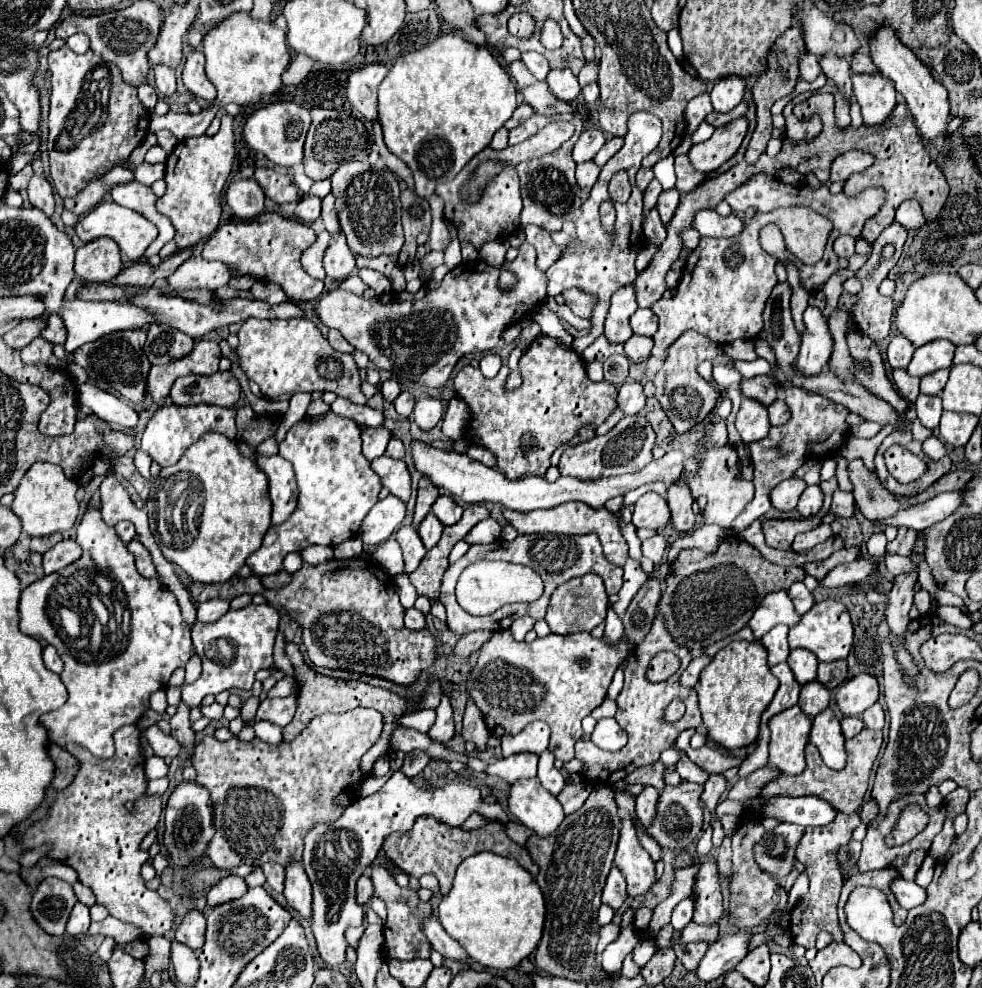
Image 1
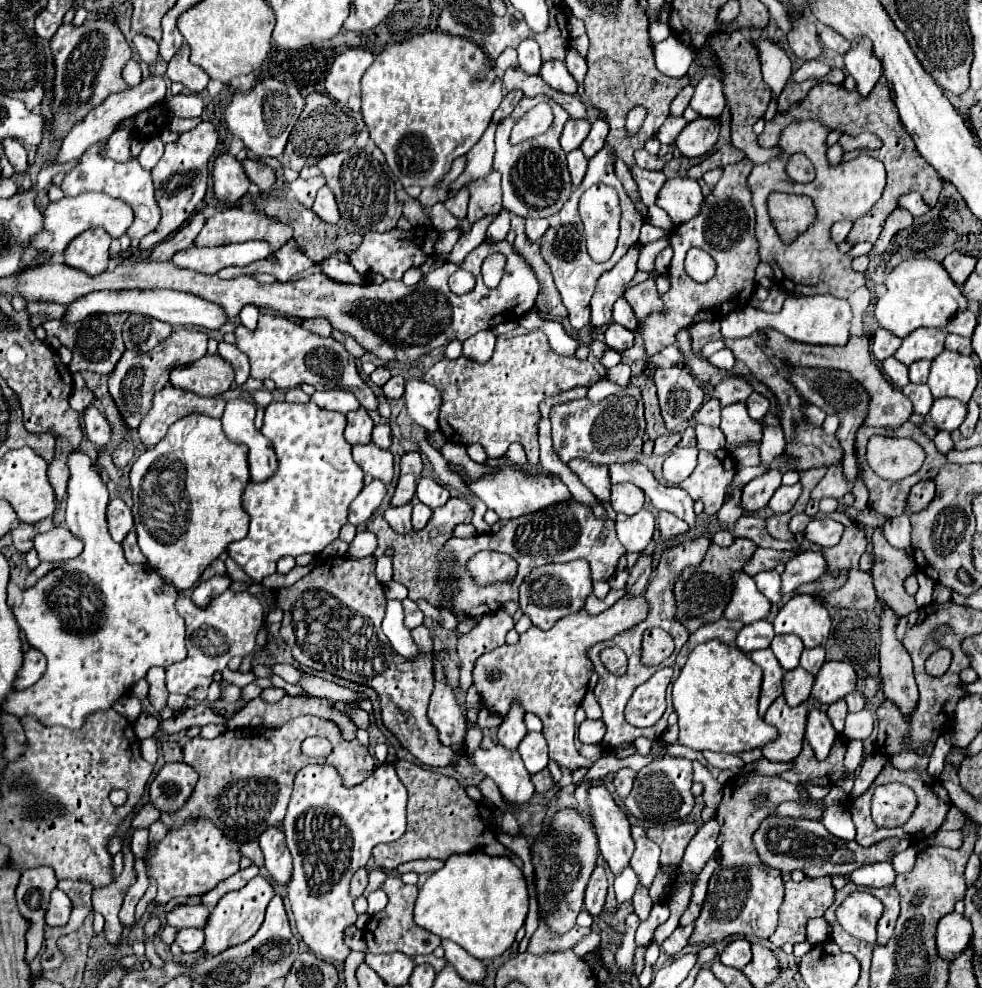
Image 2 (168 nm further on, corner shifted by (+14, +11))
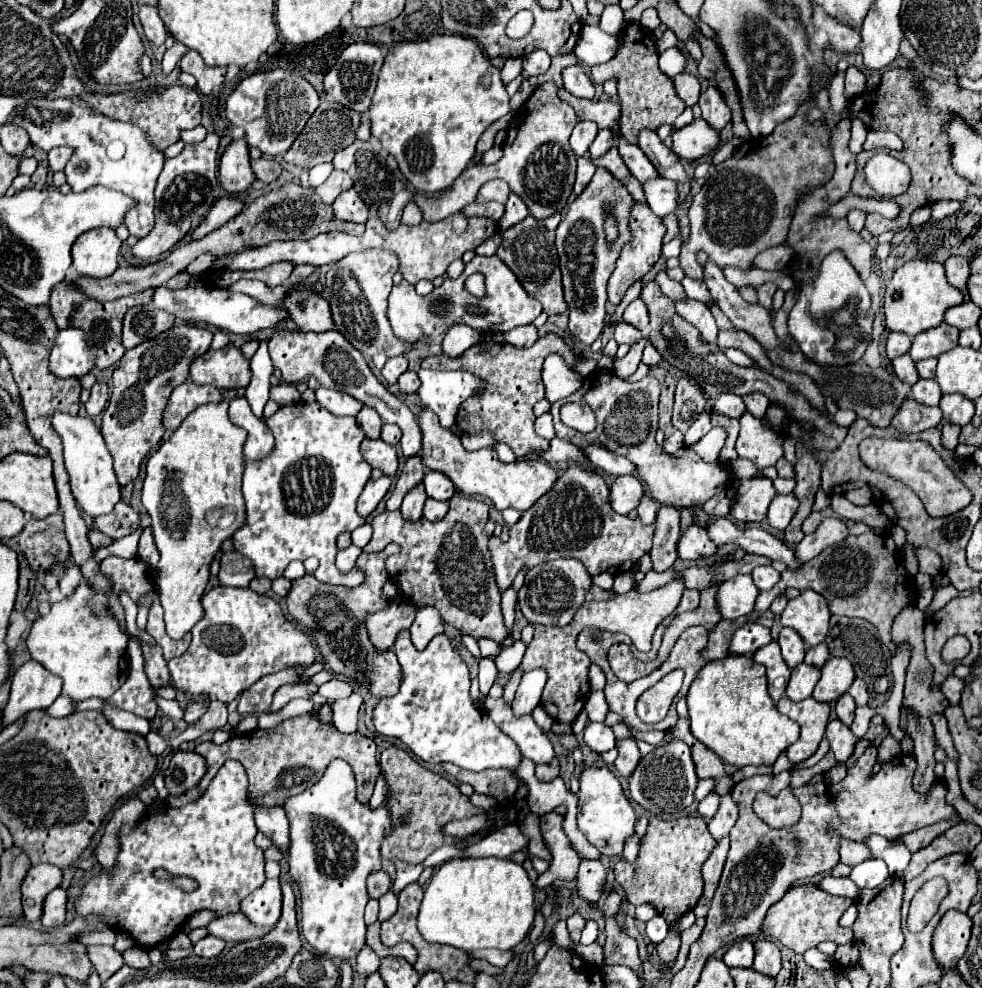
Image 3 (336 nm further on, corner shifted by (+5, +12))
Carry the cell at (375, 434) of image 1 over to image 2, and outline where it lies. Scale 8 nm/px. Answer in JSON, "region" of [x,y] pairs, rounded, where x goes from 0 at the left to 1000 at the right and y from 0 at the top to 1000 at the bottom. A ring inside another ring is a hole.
{"region":[[[371,413],[354,417],[354,431],[352,431],[352,445],[363,451],[363,449],[375,449],[379,443],[379,423],[375,421],[375,417]]]}

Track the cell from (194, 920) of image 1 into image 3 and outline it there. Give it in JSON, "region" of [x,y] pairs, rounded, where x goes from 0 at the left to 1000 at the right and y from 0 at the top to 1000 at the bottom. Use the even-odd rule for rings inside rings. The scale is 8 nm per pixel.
{"region":[[[211,946],[211,948],[205,950],[203,954],[199,954],[197,963],[199,963],[201,967],[213,971],[213,969],[221,969],[221,967],[227,963],[227,959],[229,959],[229,952],[227,952],[227,950],[217,948],[217,946]]]}

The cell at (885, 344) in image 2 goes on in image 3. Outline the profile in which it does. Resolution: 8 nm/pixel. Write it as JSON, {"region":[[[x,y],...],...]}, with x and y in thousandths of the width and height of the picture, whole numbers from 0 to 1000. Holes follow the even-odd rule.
{"region":[[[905,337],[903,341],[903,361],[911,363],[915,359],[922,359],[928,351],[928,341],[922,337]]]}

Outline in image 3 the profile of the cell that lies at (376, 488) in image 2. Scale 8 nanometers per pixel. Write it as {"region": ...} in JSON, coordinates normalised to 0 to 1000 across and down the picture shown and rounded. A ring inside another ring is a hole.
{"region":[[[388,481],[386,485],[376,485],[376,489],[372,491],[372,495],[364,507],[364,519],[368,523],[374,523],[384,513],[384,509],[390,505],[396,491],[398,491],[398,483],[394,483],[394,481]]]}

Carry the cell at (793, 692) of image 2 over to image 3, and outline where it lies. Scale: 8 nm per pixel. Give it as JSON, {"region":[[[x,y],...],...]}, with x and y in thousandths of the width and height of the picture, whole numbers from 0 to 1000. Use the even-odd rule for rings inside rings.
{"region":[[[812,673],[805,677],[805,687],[801,693],[801,705],[808,710],[818,710],[820,705],[826,705],[830,693],[834,689],[834,677],[826,673]]]}

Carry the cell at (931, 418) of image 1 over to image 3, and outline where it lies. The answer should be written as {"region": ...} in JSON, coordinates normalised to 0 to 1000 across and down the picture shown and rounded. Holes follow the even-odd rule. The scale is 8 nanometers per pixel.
{"region":[[[936,384],[928,394],[930,404],[934,404],[940,410],[956,410],[958,406],[958,394],[952,384]]]}

